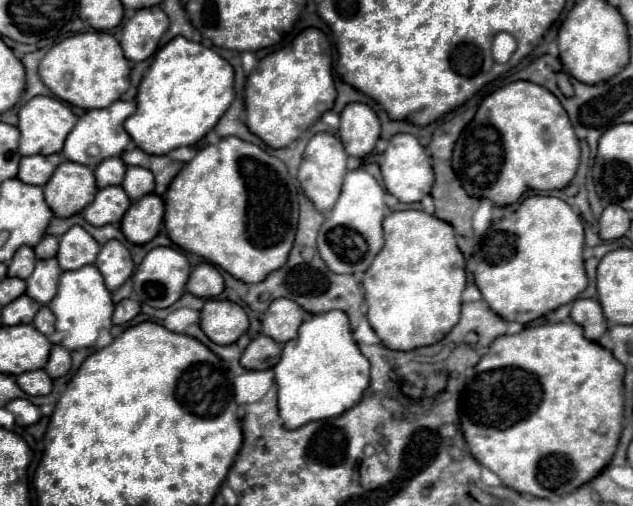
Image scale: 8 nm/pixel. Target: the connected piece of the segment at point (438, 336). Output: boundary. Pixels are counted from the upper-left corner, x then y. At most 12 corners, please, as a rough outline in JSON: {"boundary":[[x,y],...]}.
{"boundary":[[425,211],[383,221],[365,271],[385,347],[441,341],[461,313],[465,259]]}

